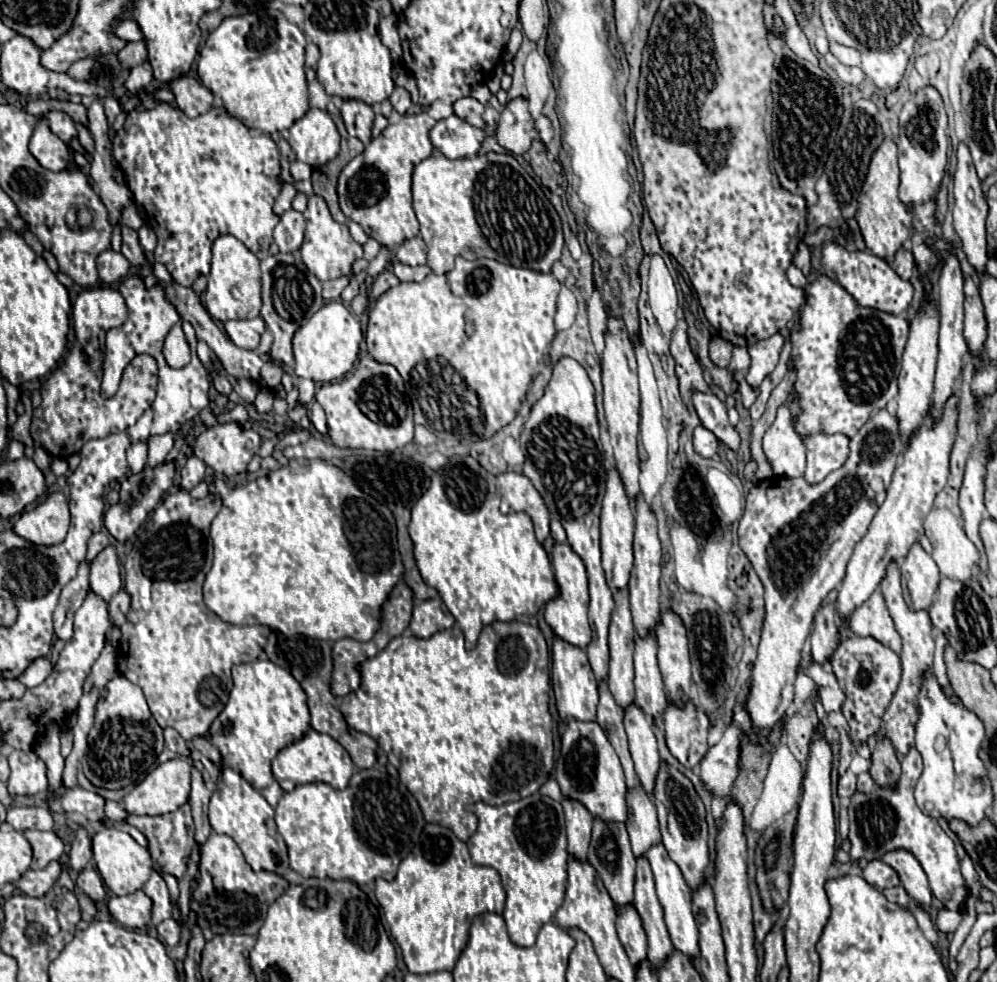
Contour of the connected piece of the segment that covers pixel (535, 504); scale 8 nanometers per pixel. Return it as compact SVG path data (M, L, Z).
M503 472L497 476L497 492L501 496L500 510L504 514L525 512L535 524L537 540L543 542L549 536L549 510L545 508L533 482L517 472Z

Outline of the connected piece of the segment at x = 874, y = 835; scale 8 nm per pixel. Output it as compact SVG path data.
M915 746L909 748L907 754L901 756L901 776L895 786L877 786L873 792L863 794L855 792L849 804L849 862L855 866L861 860L881 860L887 852L893 850L909 850L929 878L929 886L933 896L951 910L961 910L967 900L967 884L961 876L959 856L955 850L955 842L943 832L937 820L925 816L913 798L913 788L921 776L923 760Z

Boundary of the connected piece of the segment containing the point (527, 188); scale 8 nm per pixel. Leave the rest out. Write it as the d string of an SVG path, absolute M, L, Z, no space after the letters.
M491 152L461 160L435 154L419 162L413 172L413 210L427 244L427 266L435 274L451 272L457 256L465 260L493 258L549 272L565 246L557 210L511 154Z

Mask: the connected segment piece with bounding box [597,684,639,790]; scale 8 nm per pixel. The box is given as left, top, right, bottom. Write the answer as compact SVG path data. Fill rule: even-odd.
M601 684L601 690L599 690L597 724L605 730L611 746L615 748L615 752L623 764L623 770L625 770L627 788L633 790L639 782L637 782L637 774L633 770L633 760L631 760L629 746L627 746L627 736L625 736L625 728L623 728L623 712L621 712L621 708L617 708L611 692L607 690L607 684Z

